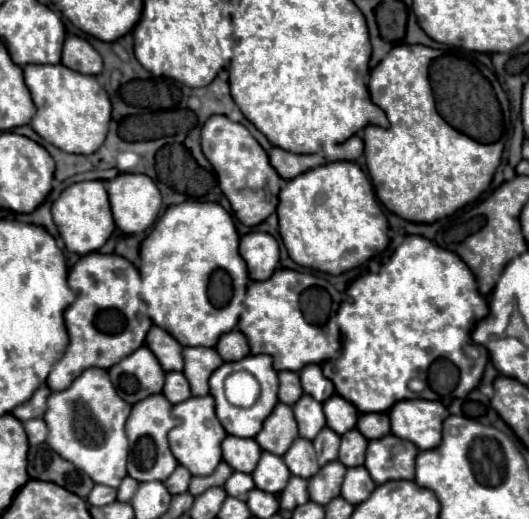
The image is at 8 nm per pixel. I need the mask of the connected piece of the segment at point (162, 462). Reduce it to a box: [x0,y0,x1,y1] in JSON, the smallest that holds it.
[126,394,178,482]

